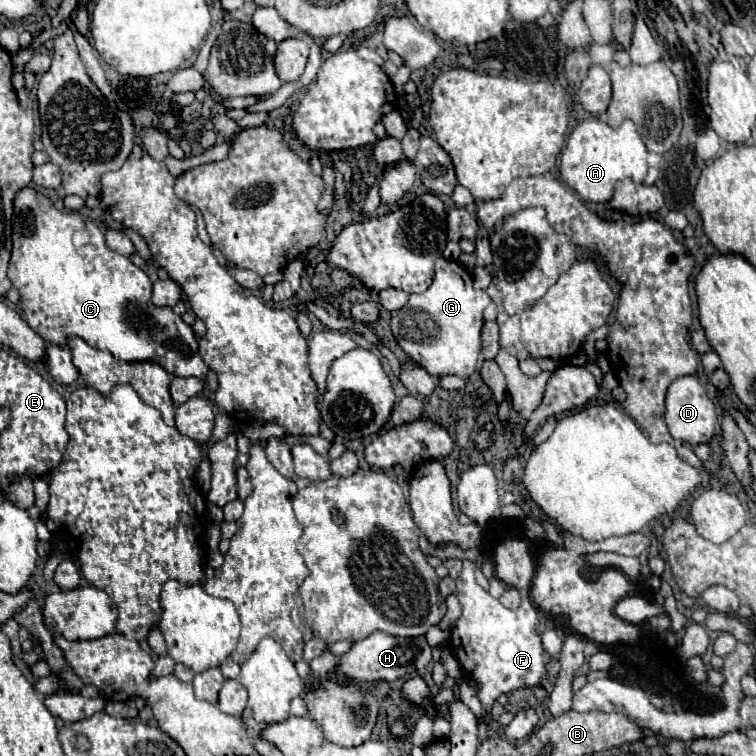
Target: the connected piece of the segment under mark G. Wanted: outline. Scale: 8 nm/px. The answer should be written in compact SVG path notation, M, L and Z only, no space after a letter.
M453 260L435 262L433 284L423 294L411 294L401 310L393 312L391 330L399 346L429 374L455 374L469 378L477 370L481 354L483 310L491 298L473 288L471 274Z

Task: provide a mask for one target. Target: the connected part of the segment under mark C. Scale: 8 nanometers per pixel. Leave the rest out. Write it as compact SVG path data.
M23 188L15 198L13 214L13 252L7 276L19 290L21 310L29 326L45 340L57 346L67 346L67 338L77 336L97 350L111 352L125 362L155 362L171 376L203 378L207 366L197 350L197 336L181 316L171 308L151 304L151 280L129 258L113 252L105 244L105 232L77 212L61 212L53 202L33 188Z

